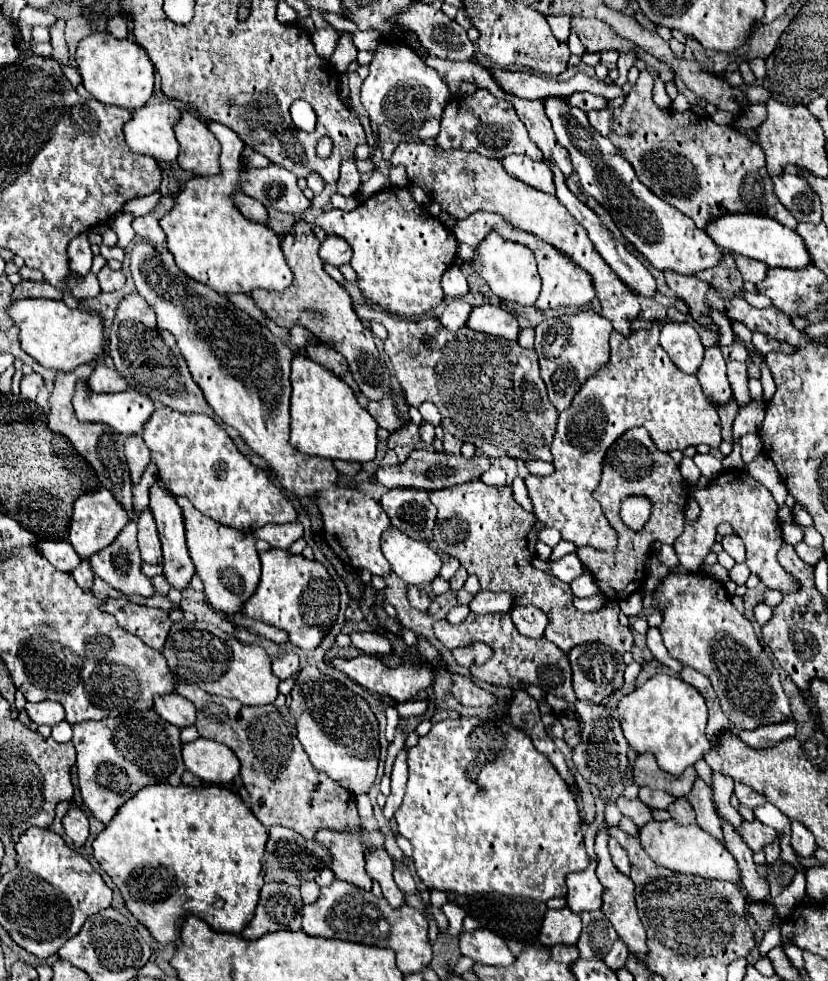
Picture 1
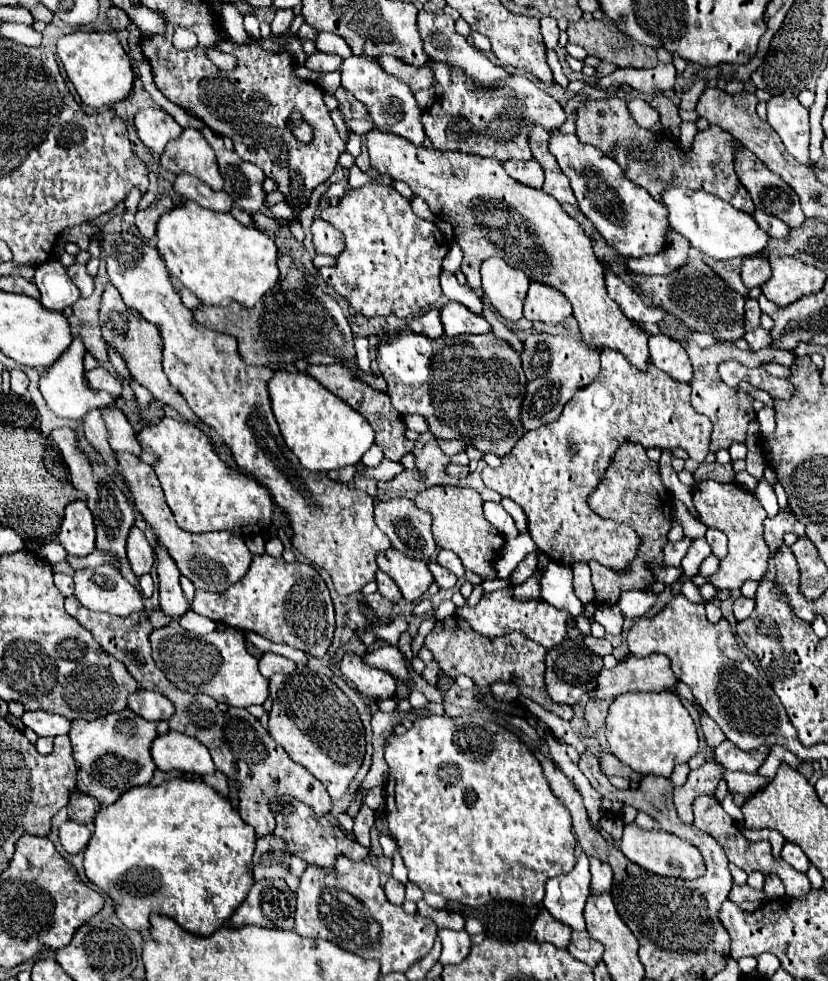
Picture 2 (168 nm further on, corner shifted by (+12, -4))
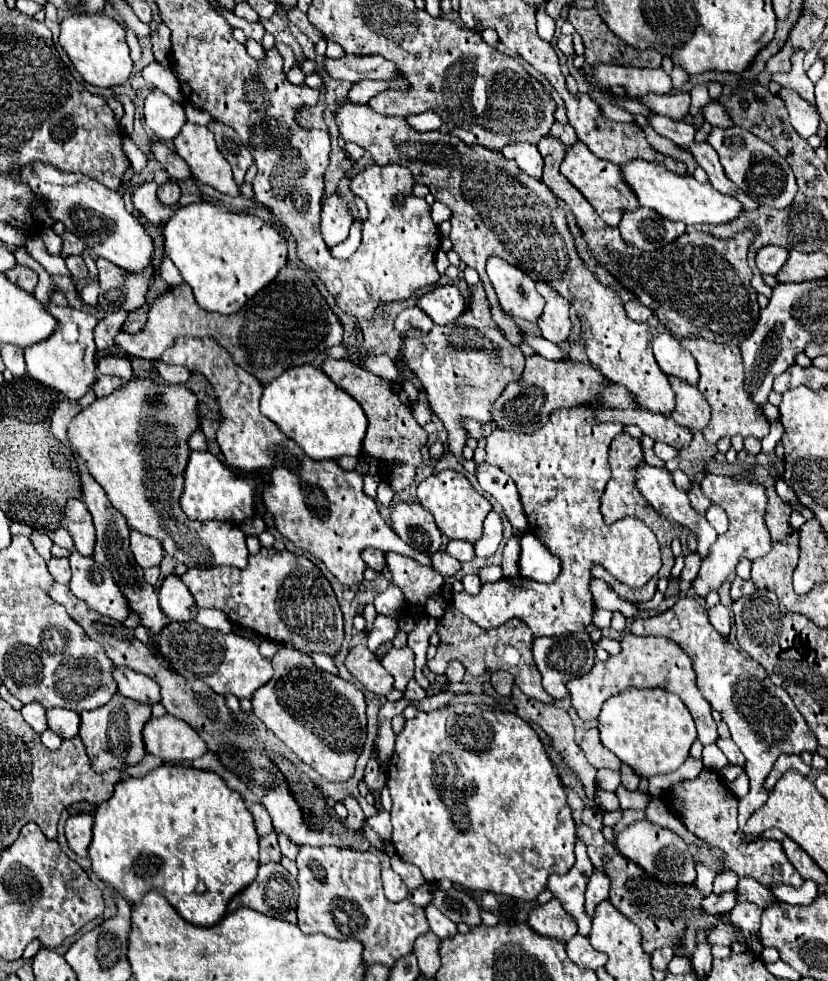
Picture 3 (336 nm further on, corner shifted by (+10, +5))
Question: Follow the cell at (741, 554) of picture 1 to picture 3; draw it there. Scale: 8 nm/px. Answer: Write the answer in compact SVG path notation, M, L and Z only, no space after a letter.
M710 505L710 509L706 511L706 519L716 529L718 535L726 533L726 529L728 529L728 517L726 517L726 513L718 505Z

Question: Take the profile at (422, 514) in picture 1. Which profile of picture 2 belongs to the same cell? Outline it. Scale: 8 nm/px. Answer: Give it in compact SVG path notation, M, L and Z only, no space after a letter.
M408 498L382 500L374 508L374 514L376 514L378 528L392 540L392 548L400 550L408 558L416 558L416 560L424 560L424 562L428 562L430 558L434 558L434 554L436 554L436 542L432 538L432 530L430 530L432 518L426 512L418 510L412 500L408 500Z

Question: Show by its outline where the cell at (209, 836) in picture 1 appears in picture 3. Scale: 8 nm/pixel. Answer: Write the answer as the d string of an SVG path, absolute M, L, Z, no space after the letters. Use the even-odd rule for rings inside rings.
M162 765L158 769L154 769L152 773L144 775L144 777L128 777L124 781L118 781L116 789L114 789L114 795L100 803L96 807L96 813L94 813L94 839L88 847L88 853L90 853L90 861L92 861L92 871L114 891L118 891L120 895L124 895L130 903L138 901L132 897L134 893L134 885L136 881L146 881L146 885L154 885L158 891L162 891L162 895L170 901L170 905L186 919L190 921L192 925L198 925L198 927L210 927L214 923L218 923L224 913L226 913L226 907L230 903L230 899L242 891L246 885L250 885L250 881L254 881L256 877L256 871L258 871L258 833L254 829L254 819L250 817L250 811L244 803L244 799L240 797L240 793L228 789L228 785L224 783L224 779L212 771L202 771L202 769L194 769L194 767L186 767L186 765ZM198 883L204 883L206 885L206 891L204 893L198 893L196 887Z

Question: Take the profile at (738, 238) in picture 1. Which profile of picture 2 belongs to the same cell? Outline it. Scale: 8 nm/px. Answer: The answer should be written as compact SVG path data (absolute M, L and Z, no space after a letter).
M668 186L662 192L662 206L668 210L670 228L714 260L758 256L758 252L762 252L768 244L768 234L756 226L756 220L752 220L750 214L708 192L688 190L684 186Z

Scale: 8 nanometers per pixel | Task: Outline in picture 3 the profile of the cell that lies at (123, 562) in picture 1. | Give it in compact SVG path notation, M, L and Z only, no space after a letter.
M72 551L70 567L70 589L78 599L86 601L94 611L118 621L124 621L130 615L126 597L122 597L118 583L104 565L98 565L98 561L92 557L82 557L80 553Z

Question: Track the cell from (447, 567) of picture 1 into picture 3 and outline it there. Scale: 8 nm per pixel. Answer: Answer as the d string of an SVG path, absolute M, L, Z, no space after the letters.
M450 541L448 547L446 547L446 553L450 553L460 563L466 563L466 561L474 559L474 547L468 541Z

